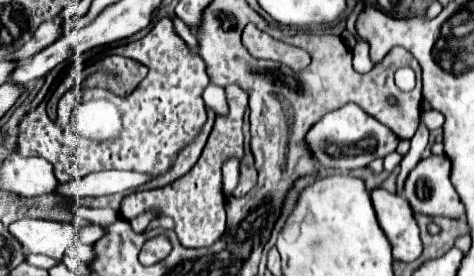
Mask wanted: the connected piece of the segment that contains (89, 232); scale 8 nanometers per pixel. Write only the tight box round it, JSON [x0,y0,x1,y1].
[80,227,104,245]

